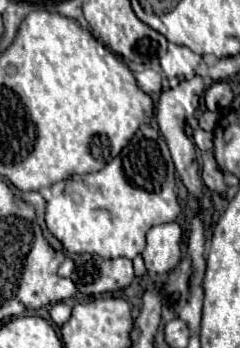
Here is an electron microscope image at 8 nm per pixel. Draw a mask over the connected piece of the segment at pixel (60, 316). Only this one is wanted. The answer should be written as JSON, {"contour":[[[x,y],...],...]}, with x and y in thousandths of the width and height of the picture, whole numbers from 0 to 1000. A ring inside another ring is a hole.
{"contour":[[[233,871],[217,888],[208,888],[208,911],[233,934],[267,934],[283,917],[292,917],[292,882],[275,871]]]}

